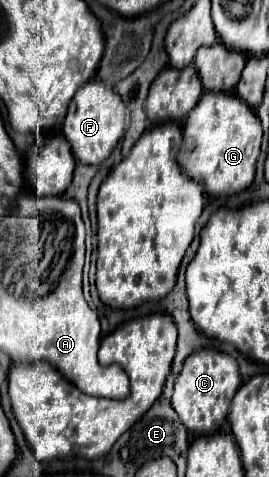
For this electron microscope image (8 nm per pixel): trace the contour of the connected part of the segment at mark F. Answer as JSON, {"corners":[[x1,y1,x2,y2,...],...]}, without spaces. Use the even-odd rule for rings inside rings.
{"corners":[[91,78,77,94,73,96,73,102,69,104,67,118,63,124,63,134,69,138,73,156,83,164,101,164,117,146,127,126,127,108,125,102,121,102,121,96,99,78]]}

